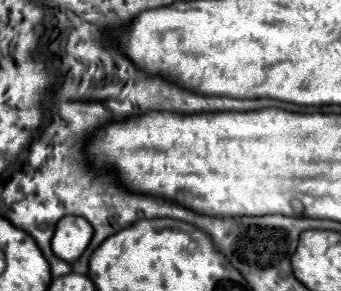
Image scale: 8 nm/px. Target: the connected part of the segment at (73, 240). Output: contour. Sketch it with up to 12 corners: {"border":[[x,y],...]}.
{"border":[[63,216],[51,248],[73,264],[85,252],[93,228],[85,218]]}

